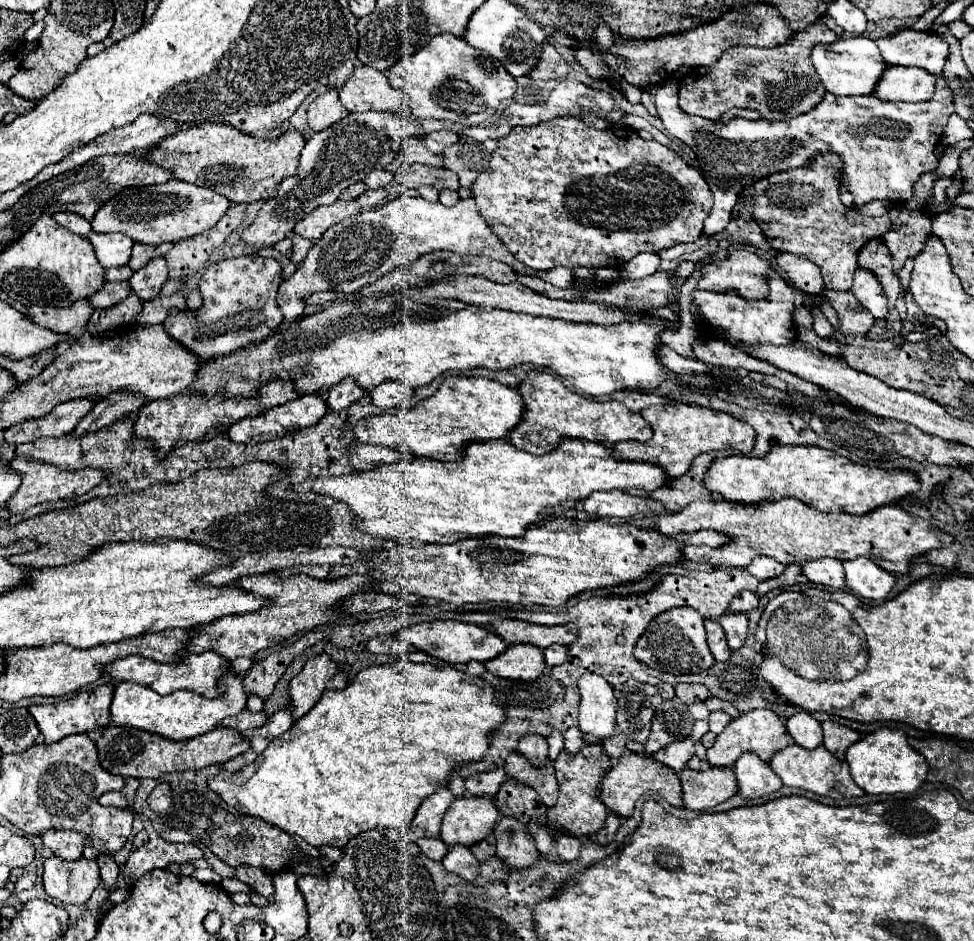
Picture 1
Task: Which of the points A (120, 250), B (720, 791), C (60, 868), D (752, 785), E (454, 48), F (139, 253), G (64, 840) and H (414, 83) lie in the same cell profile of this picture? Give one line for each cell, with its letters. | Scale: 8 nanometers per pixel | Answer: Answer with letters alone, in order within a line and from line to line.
A
B
C
D
E H
F
G

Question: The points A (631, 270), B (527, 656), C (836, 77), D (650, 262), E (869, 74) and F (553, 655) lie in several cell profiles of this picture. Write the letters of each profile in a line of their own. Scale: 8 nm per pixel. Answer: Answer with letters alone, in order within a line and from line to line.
A D
B
C E
F

